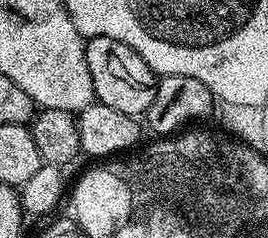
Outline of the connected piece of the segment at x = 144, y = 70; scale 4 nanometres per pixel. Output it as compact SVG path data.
M93 36L85 44L85 62L89 66L89 78L93 78L93 90L98 103L113 106L126 116L142 117L153 102L157 77L154 70L147 65L129 46L113 38Z

